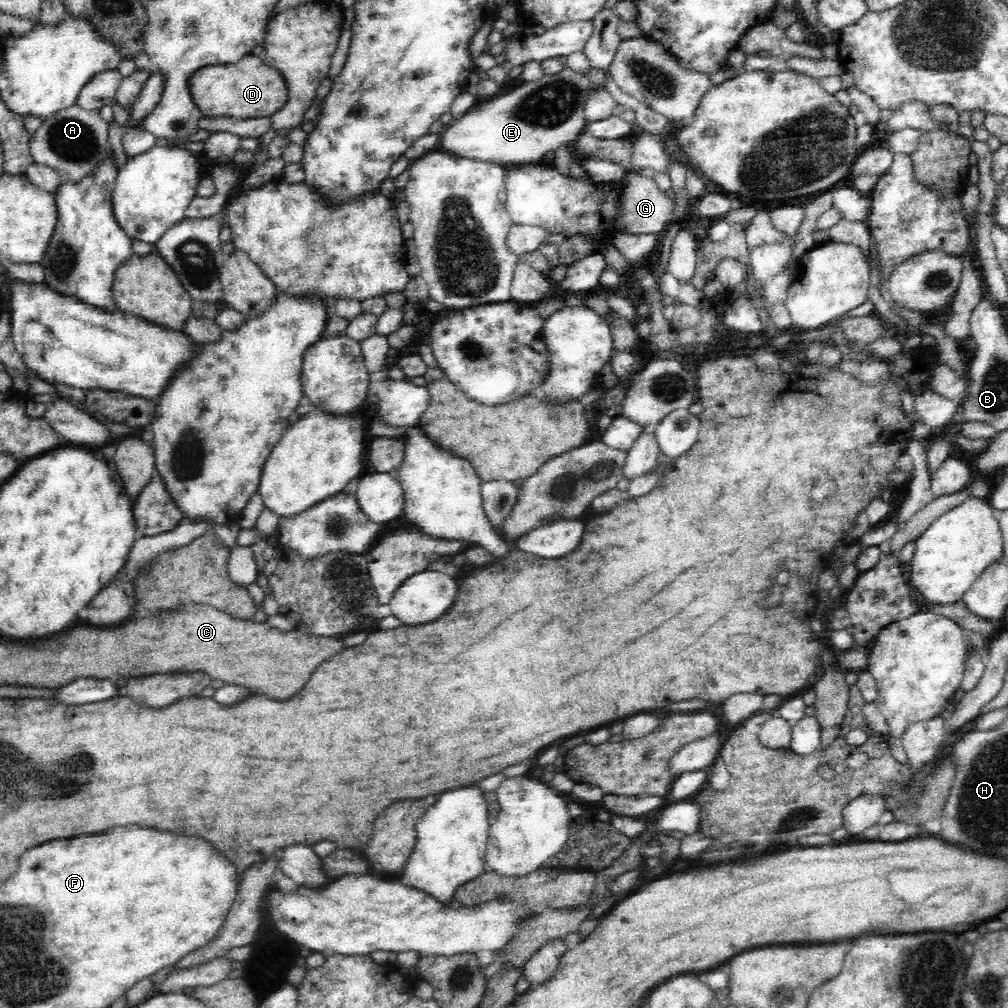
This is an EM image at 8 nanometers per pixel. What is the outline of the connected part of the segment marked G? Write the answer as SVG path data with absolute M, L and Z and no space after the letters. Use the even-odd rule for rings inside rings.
M626 173L622 179L622 210L614 220L620 232L628 234L661 234L673 223L674 195L672 188L668 196L655 185L652 178L636 173Z

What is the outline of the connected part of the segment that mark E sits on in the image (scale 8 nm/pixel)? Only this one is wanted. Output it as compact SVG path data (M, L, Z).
M568 65L556 74L542 75L542 78L534 82L524 83L508 94L494 95L494 98L486 104L472 106L464 116L454 119L450 128L440 138L440 148L448 150L448 153L472 160L494 161L500 165L516 167L519 165L536 164L542 160L548 152L556 152L559 146L571 147L578 136L584 133L587 120L584 114L584 102L588 92L606 86L608 73L592 67L587 73L572 71Z

